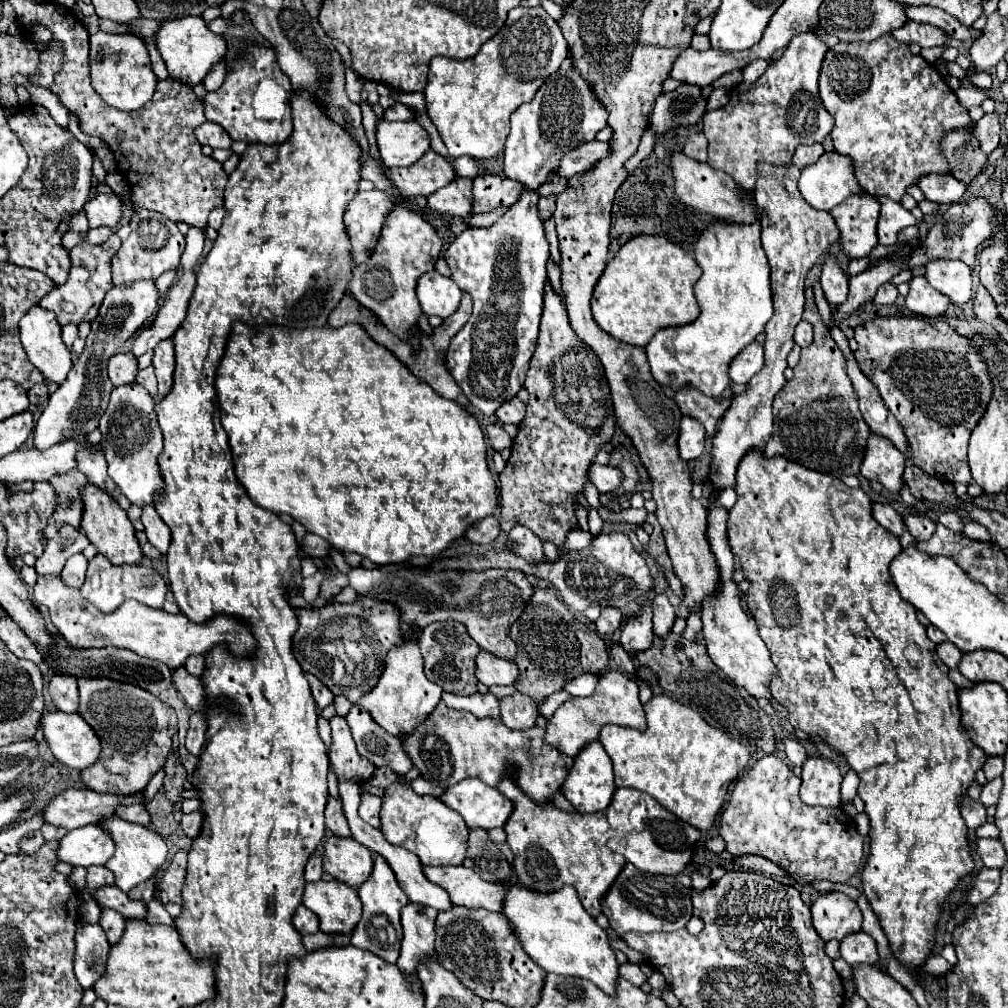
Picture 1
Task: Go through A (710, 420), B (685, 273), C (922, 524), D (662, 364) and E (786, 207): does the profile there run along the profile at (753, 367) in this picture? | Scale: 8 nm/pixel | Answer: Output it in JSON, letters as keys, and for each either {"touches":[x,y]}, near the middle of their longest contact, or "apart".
{"A":"apart","B":"apart","C":"apart","D":{"touches":[733,359]},"E":{"touches":[763,365]}}

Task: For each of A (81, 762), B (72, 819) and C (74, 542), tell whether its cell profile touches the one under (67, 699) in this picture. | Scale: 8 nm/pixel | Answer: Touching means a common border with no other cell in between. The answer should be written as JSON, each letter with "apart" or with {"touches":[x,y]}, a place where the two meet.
{"A":{"touches":[66,712]},"B":"apart","C":"apart"}

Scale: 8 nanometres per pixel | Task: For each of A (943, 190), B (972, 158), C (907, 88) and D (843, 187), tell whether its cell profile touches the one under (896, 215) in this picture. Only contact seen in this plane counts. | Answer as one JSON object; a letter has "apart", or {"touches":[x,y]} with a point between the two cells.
{"A":"apart","B":"apart","C":{"touches":[890,198]},"D":"apart"}

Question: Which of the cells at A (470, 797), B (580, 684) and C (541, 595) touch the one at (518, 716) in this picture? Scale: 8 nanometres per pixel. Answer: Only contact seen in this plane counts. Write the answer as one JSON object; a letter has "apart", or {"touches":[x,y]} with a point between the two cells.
{"A":"apart","B":"apart","C":{"touches":[527,696]}}

